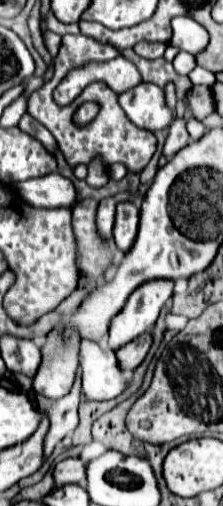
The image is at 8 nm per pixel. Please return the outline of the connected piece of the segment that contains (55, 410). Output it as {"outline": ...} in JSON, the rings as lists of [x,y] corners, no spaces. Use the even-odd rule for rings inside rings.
{"outline":[[[76,378],[74,388],[62,400],[48,400],[48,404],[38,404],[42,412],[48,414],[50,428],[44,438],[44,462],[54,452],[56,444],[62,442],[64,436],[72,434],[78,426],[78,404],[80,404],[80,380]]]}

